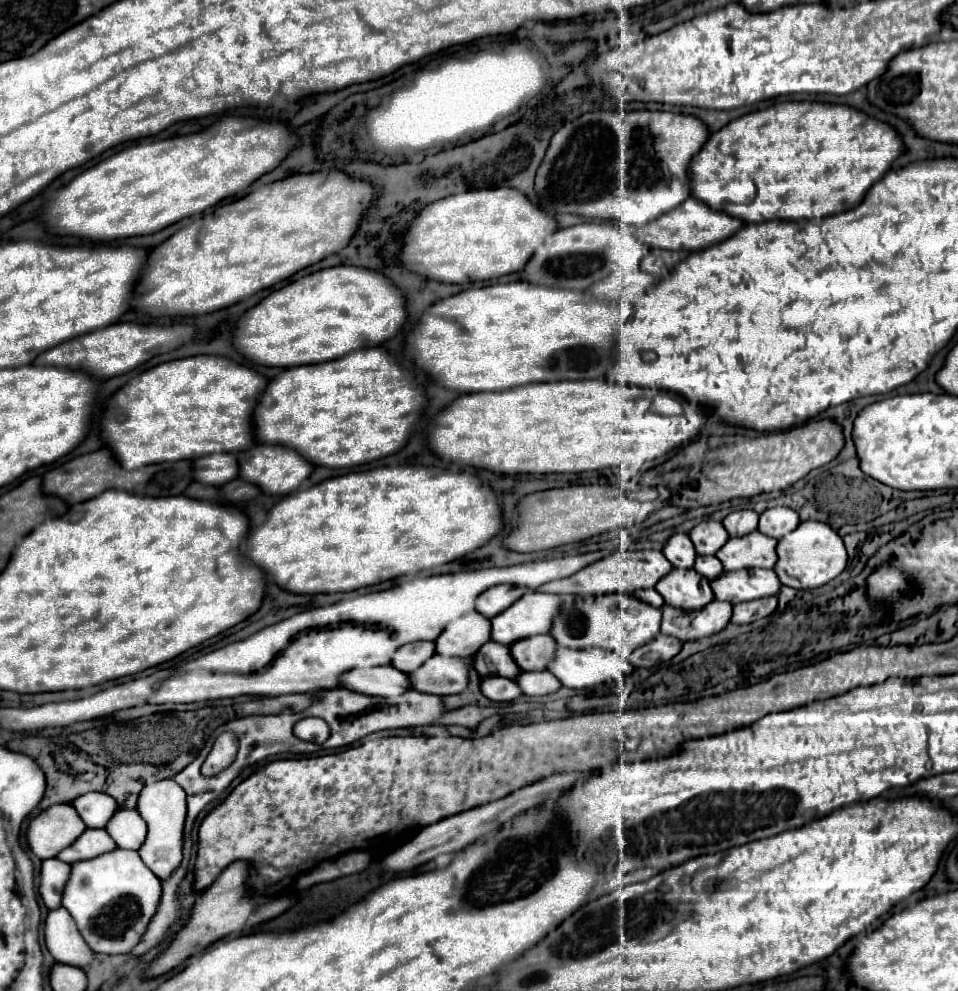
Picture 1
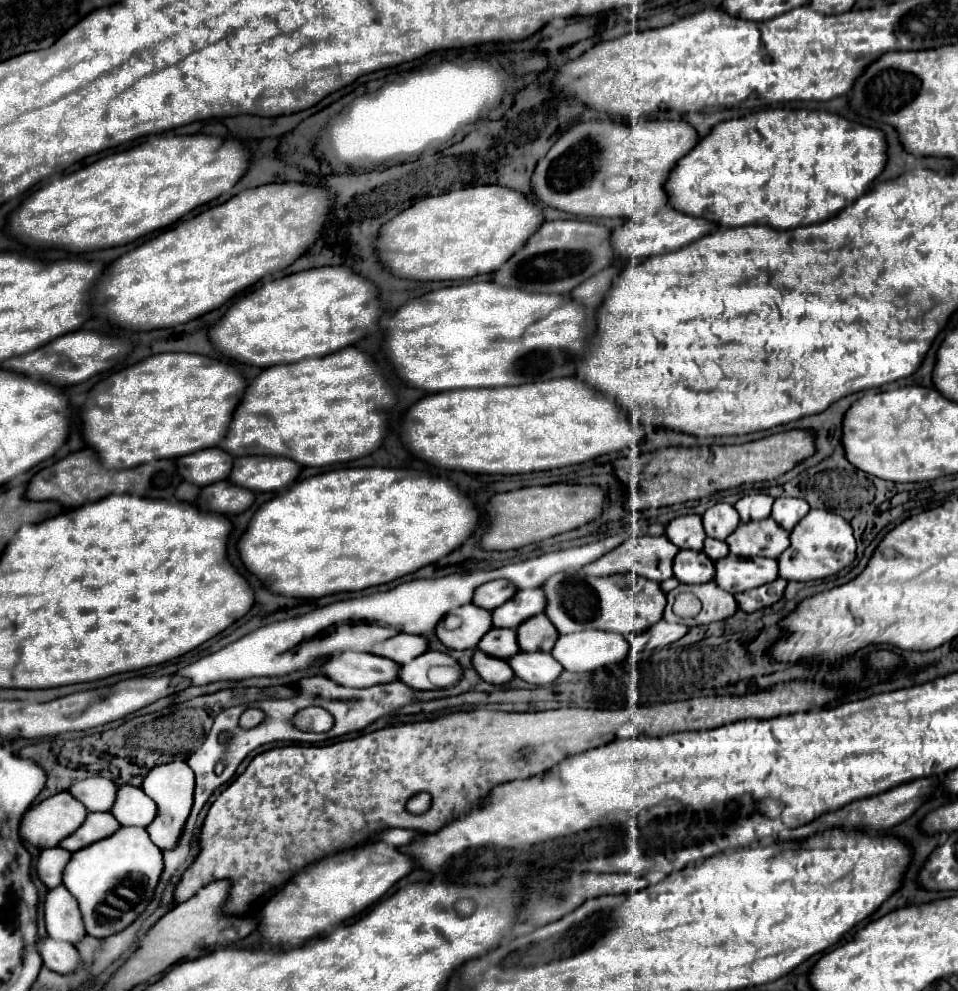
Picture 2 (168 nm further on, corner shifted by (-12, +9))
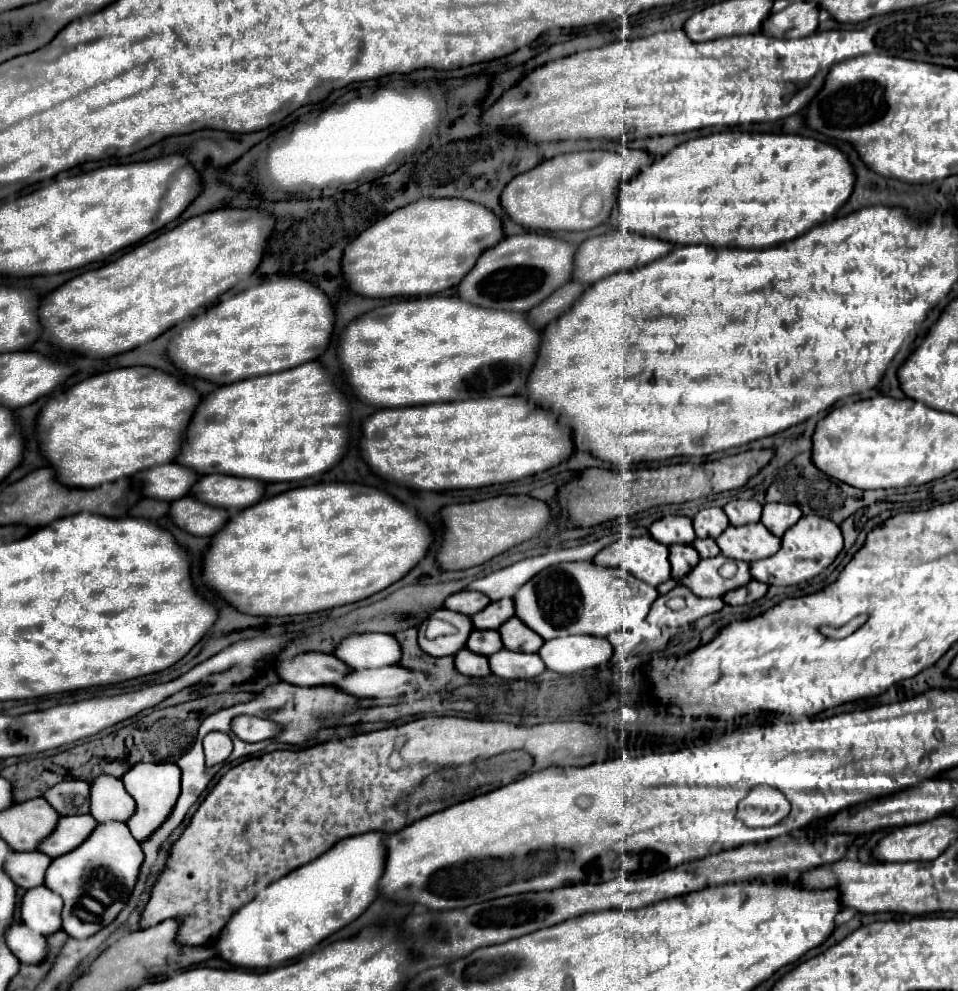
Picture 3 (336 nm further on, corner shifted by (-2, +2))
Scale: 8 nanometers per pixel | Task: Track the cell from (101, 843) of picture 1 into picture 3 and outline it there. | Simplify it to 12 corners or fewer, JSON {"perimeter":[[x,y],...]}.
{"perimeter":[[91,815],[59,817],[37,851],[51,859],[73,851],[91,835]]}

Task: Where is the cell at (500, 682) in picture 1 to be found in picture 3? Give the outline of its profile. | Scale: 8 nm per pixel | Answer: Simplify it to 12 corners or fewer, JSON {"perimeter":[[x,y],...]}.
{"perimeter":[[469,649],[455,655],[455,667],[469,677],[491,673],[489,661]]}

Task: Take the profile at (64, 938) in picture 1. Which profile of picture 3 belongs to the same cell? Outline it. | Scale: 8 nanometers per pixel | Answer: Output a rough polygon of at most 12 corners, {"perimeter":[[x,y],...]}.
{"perimeter":[[47,887],[27,889],[21,919],[35,933],[61,929],[63,901]]}

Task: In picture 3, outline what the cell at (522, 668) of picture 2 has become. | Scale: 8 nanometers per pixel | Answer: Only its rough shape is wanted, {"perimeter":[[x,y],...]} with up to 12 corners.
{"perimeter":[[501,649],[489,657],[501,679],[533,679],[545,671],[537,653]]}

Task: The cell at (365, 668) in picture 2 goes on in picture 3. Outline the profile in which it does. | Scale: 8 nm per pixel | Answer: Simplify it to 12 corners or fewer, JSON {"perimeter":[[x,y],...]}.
{"perimeter":[[299,653],[279,663],[285,683],[333,685],[349,667],[327,653]]}

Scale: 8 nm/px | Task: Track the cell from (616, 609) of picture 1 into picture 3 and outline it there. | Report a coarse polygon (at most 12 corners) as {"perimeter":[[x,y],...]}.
{"perimeter":[[559,563],[513,597],[545,641],[607,637],[657,589],[625,569]]}

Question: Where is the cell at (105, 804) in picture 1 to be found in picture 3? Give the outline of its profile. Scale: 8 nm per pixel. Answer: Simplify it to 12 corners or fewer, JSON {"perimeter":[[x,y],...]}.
{"perimeter":[[61,781],[43,795],[59,815],[89,813],[89,783]]}

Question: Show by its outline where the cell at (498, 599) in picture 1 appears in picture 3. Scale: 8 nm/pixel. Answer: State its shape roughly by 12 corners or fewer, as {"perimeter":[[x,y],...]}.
{"perimeter":[[459,591],[443,607],[471,617],[489,605],[479,591]]}

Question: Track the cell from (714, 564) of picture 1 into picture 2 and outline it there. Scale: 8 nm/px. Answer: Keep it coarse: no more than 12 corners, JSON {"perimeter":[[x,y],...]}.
{"perimeter":[[713,538],[705,540],[705,552],[713,562],[729,556],[727,544]]}

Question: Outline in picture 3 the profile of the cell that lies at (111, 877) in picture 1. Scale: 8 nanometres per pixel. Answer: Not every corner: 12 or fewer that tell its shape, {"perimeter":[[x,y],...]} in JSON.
{"perimeter":[[119,821],[51,861],[63,931],[87,939],[125,907],[143,863]]}

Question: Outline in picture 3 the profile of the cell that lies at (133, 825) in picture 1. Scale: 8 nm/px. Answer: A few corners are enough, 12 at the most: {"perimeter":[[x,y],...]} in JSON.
{"perimeter":[[117,777],[89,783],[91,815],[127,821],[133,797]]}

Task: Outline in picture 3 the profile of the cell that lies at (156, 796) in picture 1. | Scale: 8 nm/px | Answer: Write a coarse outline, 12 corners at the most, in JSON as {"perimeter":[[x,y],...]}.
{"perimeter":[[175,763],[133,765],[121,779],[137,803],[127,827],[143,841],[181,791]]}

